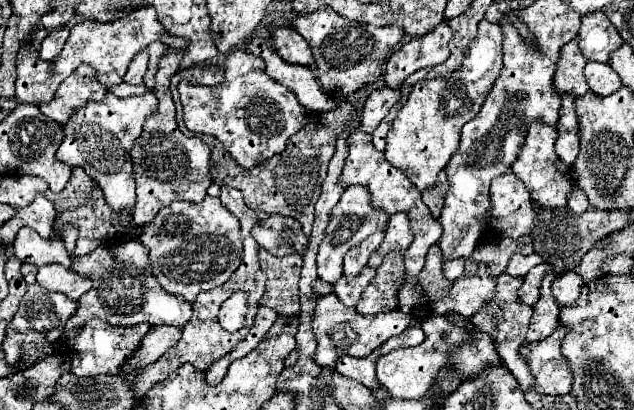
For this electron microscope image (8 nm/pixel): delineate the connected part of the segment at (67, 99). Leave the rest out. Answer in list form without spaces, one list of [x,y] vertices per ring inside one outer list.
[[[82,64],[58,86],[52,102],[40,106],[40,110],[46,116],[54,118],[58,124],[66,126],[74,112],[78,112],[92,100],[102,100],[106,96],[106,92],[108,92],[108,88],[104,88],[96,80],[92,66]]]

